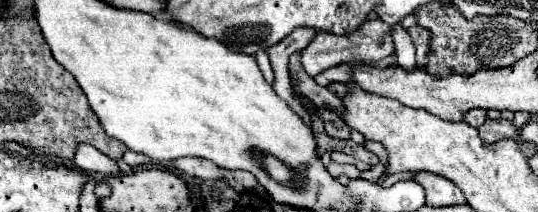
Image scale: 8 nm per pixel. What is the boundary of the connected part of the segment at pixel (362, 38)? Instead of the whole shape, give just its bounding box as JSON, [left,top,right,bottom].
[302,21,394,75]

